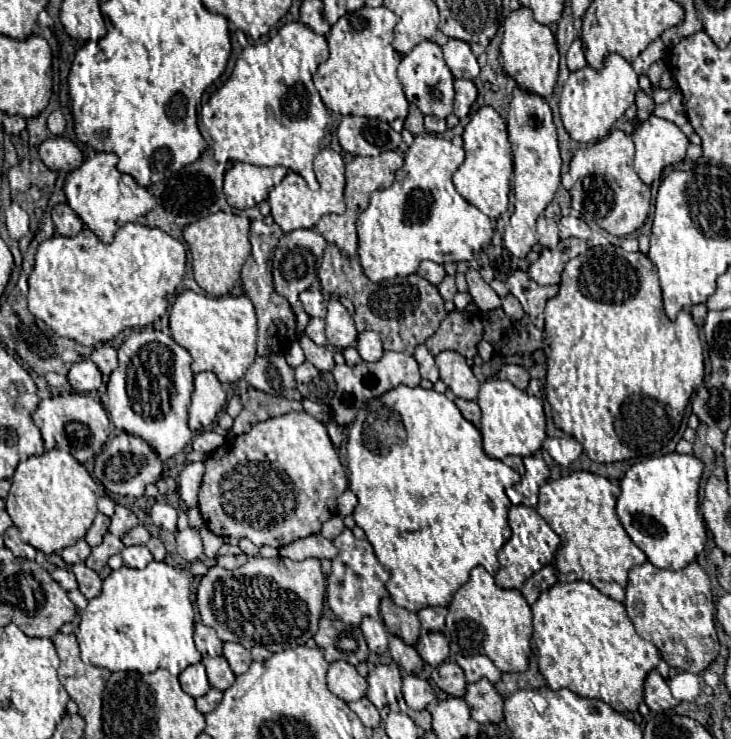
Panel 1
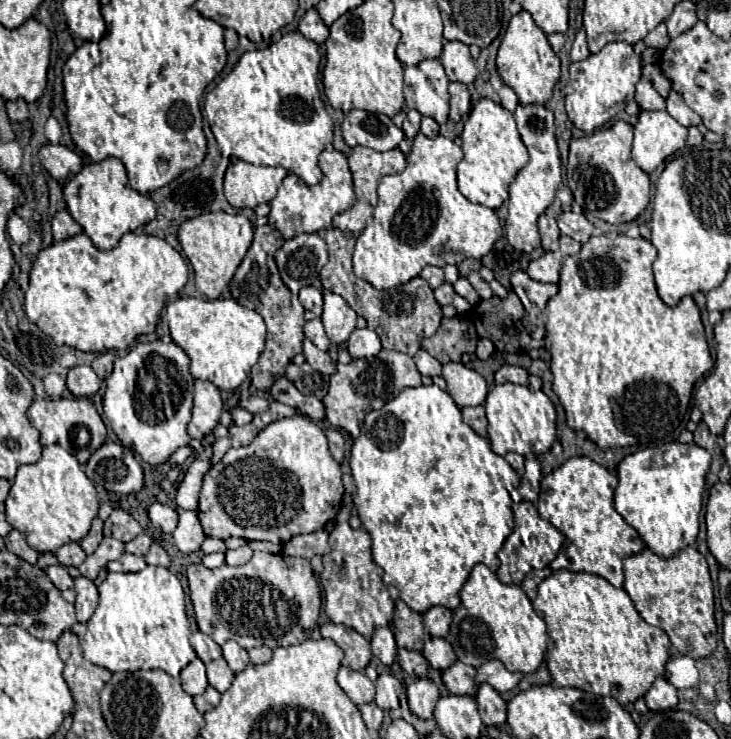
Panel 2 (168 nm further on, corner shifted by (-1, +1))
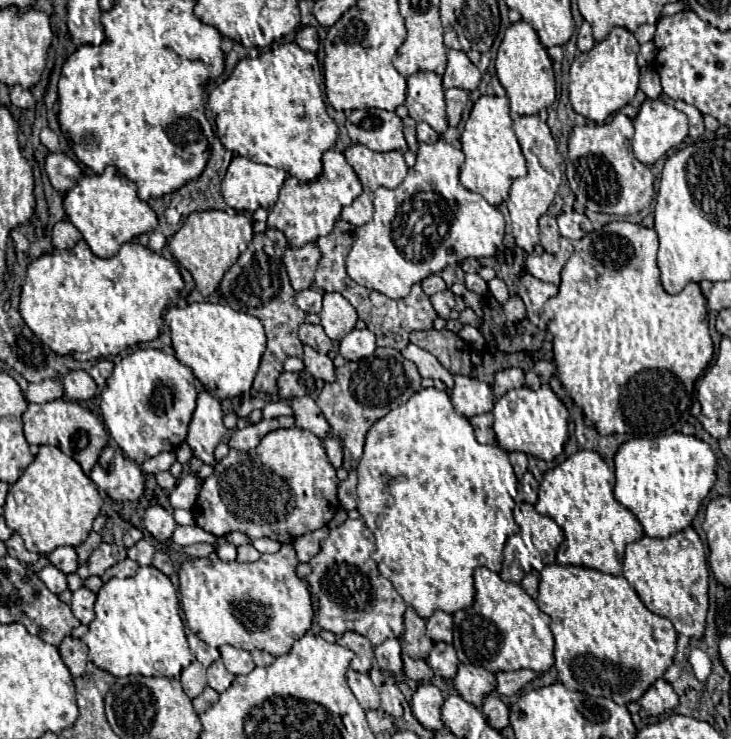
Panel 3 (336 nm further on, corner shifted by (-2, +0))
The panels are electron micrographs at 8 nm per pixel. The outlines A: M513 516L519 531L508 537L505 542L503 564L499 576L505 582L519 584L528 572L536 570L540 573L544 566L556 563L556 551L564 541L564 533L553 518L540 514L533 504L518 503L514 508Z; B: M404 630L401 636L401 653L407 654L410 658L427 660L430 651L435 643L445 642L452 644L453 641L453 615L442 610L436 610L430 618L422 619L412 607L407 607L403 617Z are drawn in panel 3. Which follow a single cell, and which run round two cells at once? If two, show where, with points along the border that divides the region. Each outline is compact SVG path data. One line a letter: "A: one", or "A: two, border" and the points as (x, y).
A: one
B: two, border (425, 619), (425, 632), (435, 642)

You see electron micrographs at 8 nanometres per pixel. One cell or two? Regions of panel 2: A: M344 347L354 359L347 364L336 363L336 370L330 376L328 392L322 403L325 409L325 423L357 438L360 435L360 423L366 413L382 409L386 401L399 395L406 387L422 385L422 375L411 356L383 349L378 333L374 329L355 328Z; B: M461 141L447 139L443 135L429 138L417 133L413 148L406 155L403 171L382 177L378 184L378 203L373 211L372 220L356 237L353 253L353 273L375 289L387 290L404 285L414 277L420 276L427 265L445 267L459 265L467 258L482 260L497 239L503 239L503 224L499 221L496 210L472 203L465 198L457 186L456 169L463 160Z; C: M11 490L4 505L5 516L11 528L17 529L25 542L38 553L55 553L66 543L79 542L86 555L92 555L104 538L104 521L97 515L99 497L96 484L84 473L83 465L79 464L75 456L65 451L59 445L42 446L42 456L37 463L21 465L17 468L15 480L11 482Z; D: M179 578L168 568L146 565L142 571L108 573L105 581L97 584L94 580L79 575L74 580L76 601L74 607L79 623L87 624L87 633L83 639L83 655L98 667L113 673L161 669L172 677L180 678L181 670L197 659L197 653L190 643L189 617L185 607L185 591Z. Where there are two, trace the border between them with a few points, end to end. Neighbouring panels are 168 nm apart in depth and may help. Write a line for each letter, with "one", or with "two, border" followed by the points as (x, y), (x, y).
A: two, border (382, 348), (374, 356), (354, 358)
B: one
C: two, border (98, 516), (91, 522), (89, 530), (80, 542)
D: two, border (98, 586), (98, 601), (94, 611), (86, 621), (87, 623)

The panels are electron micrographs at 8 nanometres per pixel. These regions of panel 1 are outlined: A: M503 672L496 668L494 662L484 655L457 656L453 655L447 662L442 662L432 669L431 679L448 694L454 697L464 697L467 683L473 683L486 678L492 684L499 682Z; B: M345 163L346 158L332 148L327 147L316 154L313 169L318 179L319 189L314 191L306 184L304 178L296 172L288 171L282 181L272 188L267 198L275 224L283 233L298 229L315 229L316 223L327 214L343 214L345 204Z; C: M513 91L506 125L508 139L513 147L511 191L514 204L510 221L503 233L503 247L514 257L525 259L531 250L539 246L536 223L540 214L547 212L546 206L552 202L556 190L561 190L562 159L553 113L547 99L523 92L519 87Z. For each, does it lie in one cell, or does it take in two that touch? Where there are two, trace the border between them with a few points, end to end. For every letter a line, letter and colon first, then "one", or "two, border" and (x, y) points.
A: two, border (451, 658), (457, 663), (467, 682)
B: one
C: one

